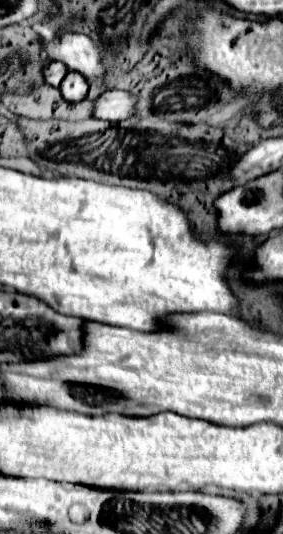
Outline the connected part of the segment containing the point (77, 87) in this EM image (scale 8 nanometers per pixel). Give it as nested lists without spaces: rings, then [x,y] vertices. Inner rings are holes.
[[[69,72],[67,78],[63,80],[63,84],[59,86],[59,90],[67,102],[81,102],[87,98],[89,82],[83,80],[83,76],[79,76],[79,72]]]

